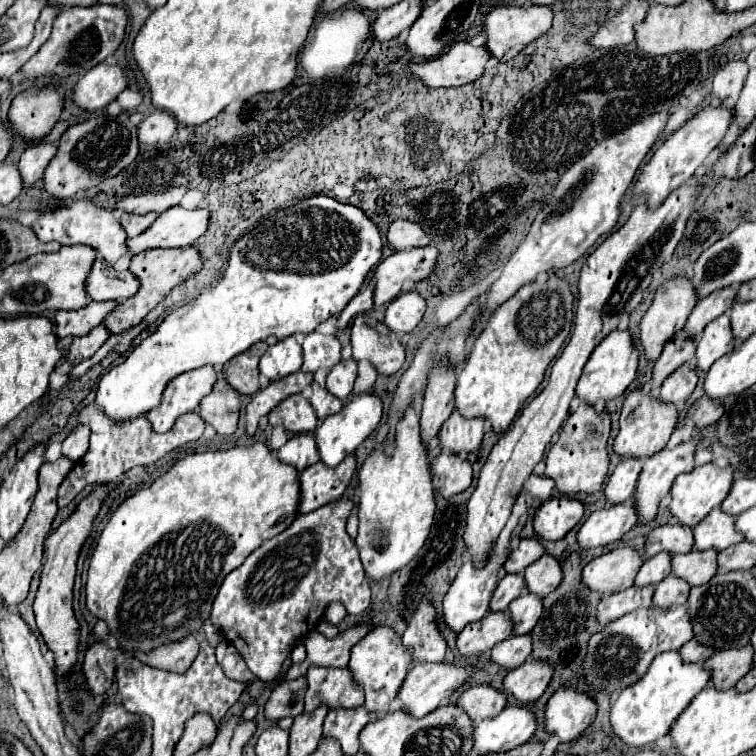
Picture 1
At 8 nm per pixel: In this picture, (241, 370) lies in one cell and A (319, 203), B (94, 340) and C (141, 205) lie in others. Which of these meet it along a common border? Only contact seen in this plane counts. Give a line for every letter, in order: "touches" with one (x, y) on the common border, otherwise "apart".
A: touches (243, 352)
B: apart
C: apart

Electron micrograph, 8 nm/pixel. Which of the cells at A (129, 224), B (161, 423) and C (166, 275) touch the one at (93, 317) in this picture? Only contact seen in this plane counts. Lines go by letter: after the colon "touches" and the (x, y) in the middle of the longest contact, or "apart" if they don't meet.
A: apart
B: apart
C: touches (109, 312)

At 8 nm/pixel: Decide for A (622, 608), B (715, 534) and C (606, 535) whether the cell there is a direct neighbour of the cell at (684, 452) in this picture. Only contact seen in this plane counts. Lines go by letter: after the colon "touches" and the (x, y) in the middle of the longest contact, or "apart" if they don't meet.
A: apart
B: apart
C: touches (636, 509)

